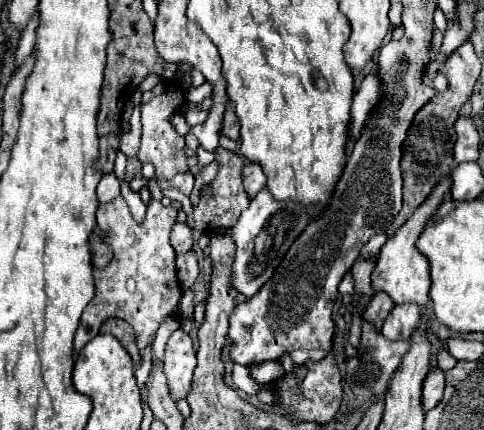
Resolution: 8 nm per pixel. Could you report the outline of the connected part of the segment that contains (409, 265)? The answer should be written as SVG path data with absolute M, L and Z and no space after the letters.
M450 179L442 181L434 193L430 193L430 197L424 201L422 209L416 209L416 213L406 221L406 225L402 225L394 237L390 237L378 257L376 257L376 265L374 265L374 273L372 273L372 289L374 293L384 291L386 295L390 295L390 299L394 301L394 305L404 305L404 303L416 303L420 307L426 307L430 297L428 297L428 289L430 289L430 267L426 257L416 249L416 239L422 233L426 221L430 219L430 215L438 209L438 205L442 203L444 193L450 191Z

